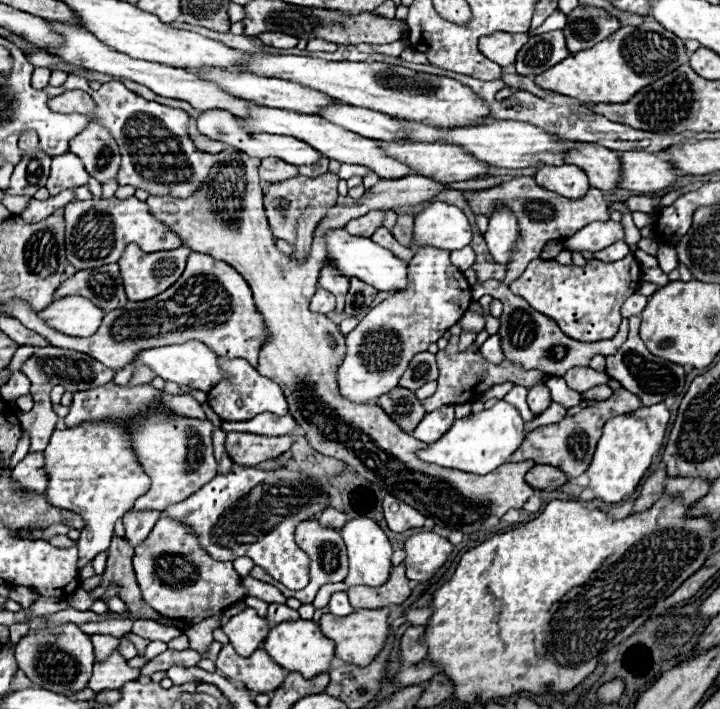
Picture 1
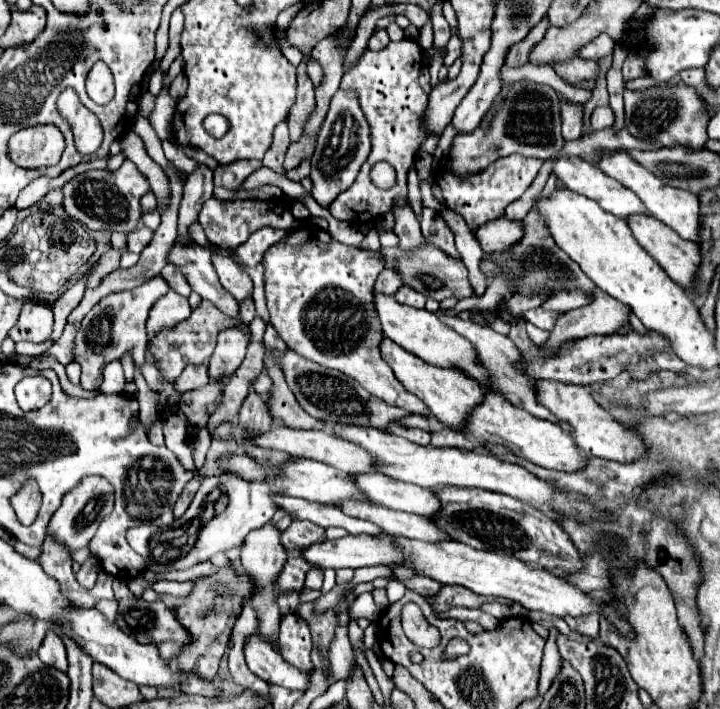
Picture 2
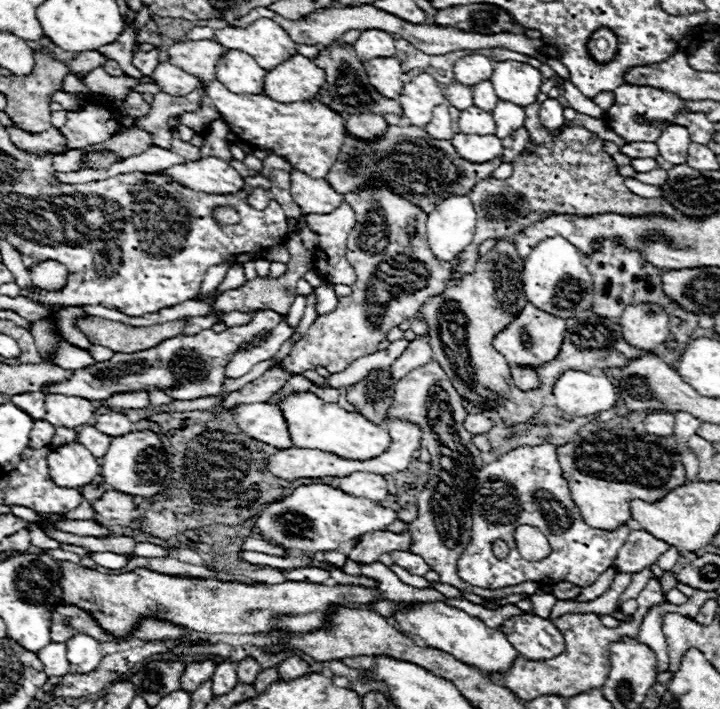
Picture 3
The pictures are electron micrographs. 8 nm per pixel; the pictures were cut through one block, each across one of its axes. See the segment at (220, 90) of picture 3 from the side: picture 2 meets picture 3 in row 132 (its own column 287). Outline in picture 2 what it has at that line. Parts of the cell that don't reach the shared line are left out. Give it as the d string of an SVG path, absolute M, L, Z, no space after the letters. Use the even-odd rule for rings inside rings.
M306 226L296 232L290 232L288 236L284 236L284 240L270 246L264 252L262 264L266 268L264 276L270 324L276 328L276 332L288 344L290 350L316 364L344 372L346 376L354 378L362 388L366 388L374 396L380 396L392 406L404 408L410 414L420 414L426 418L430 416L428 408L424 408L424 402L416 400L416 396L412 396L396 380L392 368L380 356L380 340L384 338L384 334L380 328L380 318L376 316L376 306L372 304L374 282L384 270L384 260L380 252L366 252L354 246L340 244L328 232L316 226Z

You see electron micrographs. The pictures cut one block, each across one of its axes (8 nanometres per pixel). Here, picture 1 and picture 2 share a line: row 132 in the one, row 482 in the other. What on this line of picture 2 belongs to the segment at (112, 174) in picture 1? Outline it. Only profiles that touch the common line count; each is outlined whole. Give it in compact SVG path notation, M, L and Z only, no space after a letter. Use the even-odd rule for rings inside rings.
M86 476L80 480L76 488L72 488L68 494L64 494L60 508L54 512L50 524L48 524L48 534L54 534L56 540L70 550L74 548L86 548L92 540L92 536L98 530L98 524L102 522L104 516L112 512L114 506L114 488L108 484L108 480L100 476Z

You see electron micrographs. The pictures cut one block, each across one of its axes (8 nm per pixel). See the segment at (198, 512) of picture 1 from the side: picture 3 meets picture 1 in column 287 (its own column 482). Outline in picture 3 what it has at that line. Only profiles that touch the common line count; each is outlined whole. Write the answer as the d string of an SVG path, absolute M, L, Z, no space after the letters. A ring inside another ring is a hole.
M552 444L542 446L520 446L498 460L486 464L478 472L480 488L474 496L470 510L472 516L472 534L470 544L464 548L458 558L458 576L472 586L510 586L524 580L538 584L556 584L572 582L574 586L586 588L596 582L596 578L614 562L620 546L626 542L632 532L630 524L622 524L616 530L598 530L584 524L580 510L570 498L566 480L556 458L556 448ZM520 524L528 524L546 534L552 544L552 554L540 562L526 562L518 556L514 530ZM504 540L510 548L510 554L500 560L492 552L492 544Z

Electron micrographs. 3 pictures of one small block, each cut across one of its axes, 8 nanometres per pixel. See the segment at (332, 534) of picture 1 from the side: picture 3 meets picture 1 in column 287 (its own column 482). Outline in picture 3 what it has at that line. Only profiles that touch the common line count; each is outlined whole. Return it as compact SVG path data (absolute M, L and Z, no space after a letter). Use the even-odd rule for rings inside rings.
M430 360L426 366L412 370L400 382L396 382L394 402L388 410L388 420L398 418L408 420L420 428L420 446L430 452L432 468L424 490L418 494L418 518L408 526L412 532L410 552L420 554L428 562L430 570L440 574L442 584L456 586L482 598L498 598L508 594L534 596L538 590L537 582L524 581L514 586L488 590L470 586L456 574L456 560L462 554L464 546L470 542L472 518L468 510L472 502L472 490L476 486L476 472L482 468L482 458L480 450L472 442L472 434L464 428L466 412L462 408L462 400L436 360Z

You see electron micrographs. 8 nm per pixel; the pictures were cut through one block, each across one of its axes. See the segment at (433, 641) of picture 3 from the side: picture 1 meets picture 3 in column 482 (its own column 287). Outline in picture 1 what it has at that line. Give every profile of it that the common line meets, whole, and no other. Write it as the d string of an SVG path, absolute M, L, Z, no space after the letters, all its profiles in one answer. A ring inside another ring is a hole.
M296 620L296 622L282 622L270 630L268 638L264 640L264 650L272 656L274 662L280 662L286 670L300 670L304 678L314 678L316 674L330 670L334 658L334 642L326 638L318 624L312 620Z

